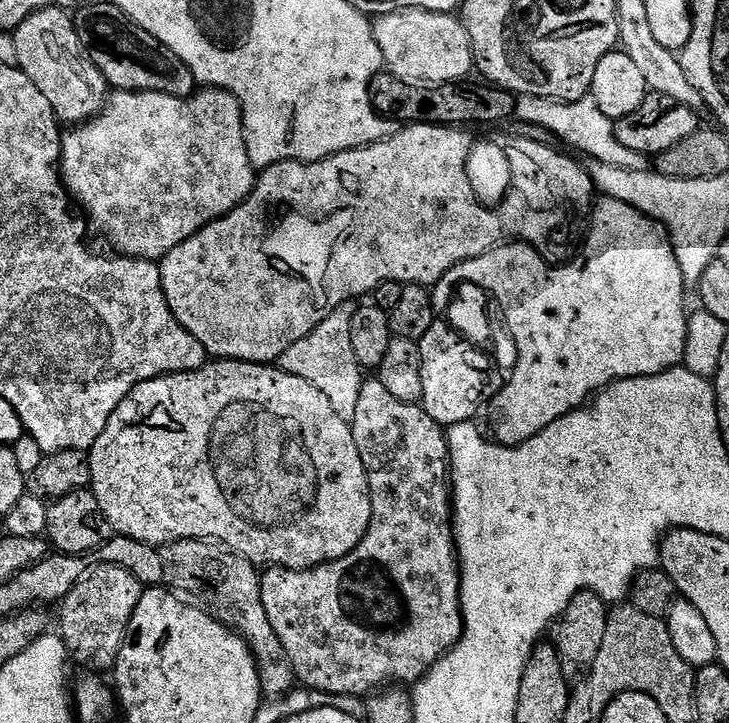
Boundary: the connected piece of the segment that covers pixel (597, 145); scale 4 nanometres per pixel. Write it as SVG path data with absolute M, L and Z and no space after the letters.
M521 96L517 99L516 113L518 120L521 119L532 126L548 130L572 147L586 152L585 155L588 158L595 158L606 164L634 171L649 169L649 157L622 146L618 142L615 123L606 118L590 98L566 104L555 100L540 99L537 96Z

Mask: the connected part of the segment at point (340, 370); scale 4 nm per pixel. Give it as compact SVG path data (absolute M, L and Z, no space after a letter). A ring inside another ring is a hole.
M352 302L335 308L311 334L302 338L302 342L294 342L294 346L290 346L290 350L286 350L286 354L282 354L278 361L278 367L283 372L289 372L298 378L306 378L310 386L318 386L318 390L322 390L322 394L330 398L330 406L334 406L340 417L349 422L354 418L358 394L366 379L350 346L350 322L356 309L357 305Z

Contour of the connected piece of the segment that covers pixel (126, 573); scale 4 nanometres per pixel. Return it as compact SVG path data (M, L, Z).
M97 563L95 566L86 570L86 574L82 574L82 578L78 578L78 582L74 586L74 590L70 590L70 594L66 594L64 599L59 601L58 609L60 608L60 628L58 628L58 634L64 639L64 645L68 647L68 655L73 661L76 660L82 667L88 668L84 670L91 670L96 674L104 674L104 671L115 669L116 659L120 657L120 651L124 645L125 640L128 638L128 627L130 626L130 618L134 618L134 610L138 610L138 602L142 598L145 585L138 582L138 578L134 578L134 574L130 574L130 570L122 570L118 566L113 564L101 564Z

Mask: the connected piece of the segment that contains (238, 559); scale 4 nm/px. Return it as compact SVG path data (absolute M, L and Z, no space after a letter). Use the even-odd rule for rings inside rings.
M179 540L160 548L164 584L177 596L220 620L248 643L260 669L260 691L265 697L287 695L297 683L292 663L270 626L266 606L262 606L261 573L239 552L229 550L223 543L210 540Z

